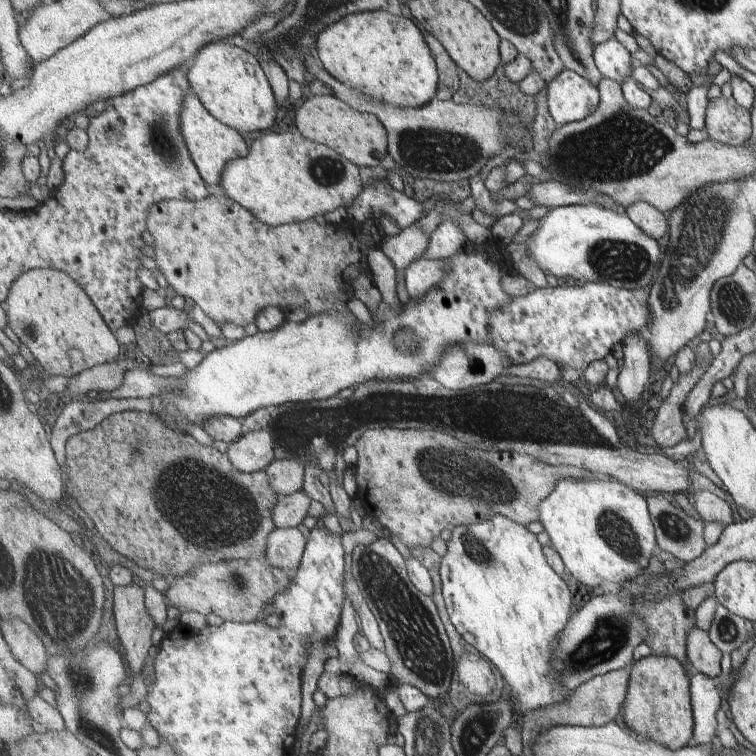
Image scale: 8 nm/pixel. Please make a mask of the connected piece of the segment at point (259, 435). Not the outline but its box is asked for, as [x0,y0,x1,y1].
[227,428,275,473]

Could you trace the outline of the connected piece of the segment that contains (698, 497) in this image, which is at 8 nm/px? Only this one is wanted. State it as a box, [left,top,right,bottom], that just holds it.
[694,491,738,528]

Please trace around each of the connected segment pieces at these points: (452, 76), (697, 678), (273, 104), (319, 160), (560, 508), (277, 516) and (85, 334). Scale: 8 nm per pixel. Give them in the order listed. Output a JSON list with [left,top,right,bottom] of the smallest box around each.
[[424,32,460,101],[687,672,724,746],[190,40,279,132],[218,132,364,226],[540,478,660,586],[273,490,311,529],[2,269,121,376]]

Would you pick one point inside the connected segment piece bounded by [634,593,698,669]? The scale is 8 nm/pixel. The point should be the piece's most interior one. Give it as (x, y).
(670, 620)

